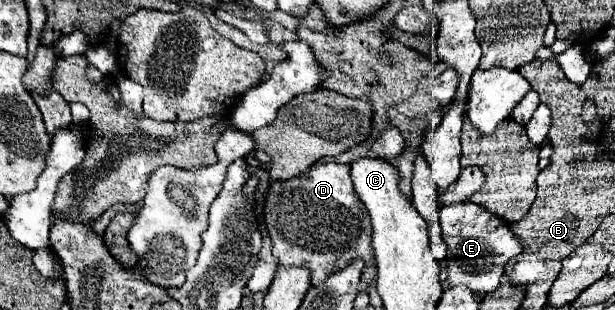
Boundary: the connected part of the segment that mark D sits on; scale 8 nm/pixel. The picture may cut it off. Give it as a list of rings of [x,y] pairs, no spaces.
[[[317,162],[295,178],[271,182],[265,192],[263,216],[273,242],[271,252],[279,266],[309,268],[311,286],[323,284],[331,274],[343,270],[355,258],[365,262],[359,292],[369,292],[377,282],[371,220],[367,208],[353,190],[349,164]]]

